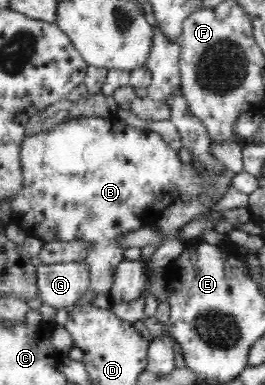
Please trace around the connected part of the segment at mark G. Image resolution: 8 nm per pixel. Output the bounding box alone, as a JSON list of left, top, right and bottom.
[36,262,90,308]

